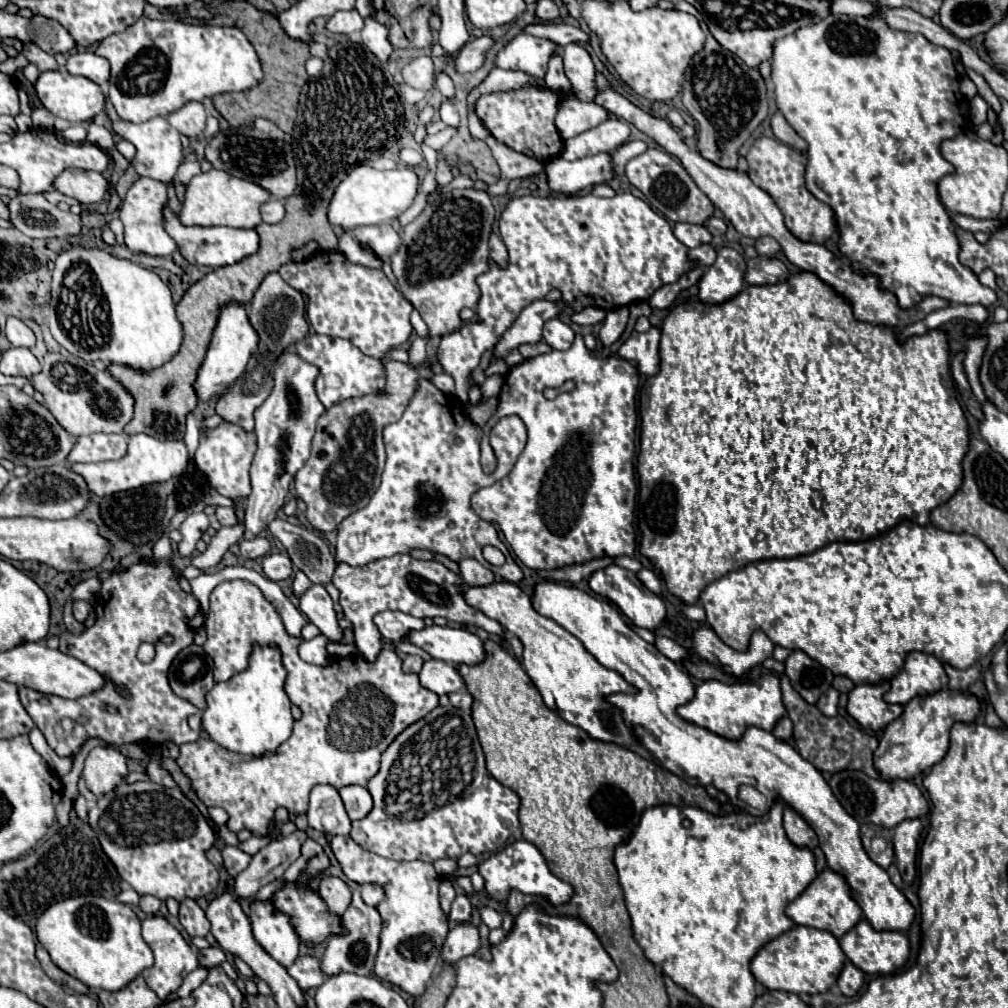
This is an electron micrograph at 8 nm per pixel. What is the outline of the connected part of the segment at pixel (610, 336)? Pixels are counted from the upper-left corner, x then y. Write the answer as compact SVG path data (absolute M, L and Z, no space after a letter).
M615 307L615 309L607 311L607 317L599 331L599 339L603 341L605 347L609 347L611 343L615 343L621 337L621 333L627 325L627 319L629 319L629 307Z

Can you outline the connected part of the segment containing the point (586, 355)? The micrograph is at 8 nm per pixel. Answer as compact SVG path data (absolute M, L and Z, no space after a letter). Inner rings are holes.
M577 335L575 337L575 343L571 345L571 349L567 351L549 351L545 355L537 355L537 357L531 357L515 367L509 369L507 377L505 377L505 383L501 387L501 393L499 393L499 405L497 405L497 411L493 413L493 417L485 423L483 427L483 439L481 439L481 467L485 473L491 473L495 469L495 457L493 457L493 451L491 451L491 445L489 445L489 431L491 427L497 423L497 419L505 417L505 415L519 415L527 427L527 433L529 433L529 439L527 439L527 447L523 449L517 465L513 467L513 471L493 483L491 487L485 487L481 491L477 491L473 497L471 497L471 505L475 509L475 513L485 519L485 521L493 521L501 527L507 543L511 545L513 553L519 557L519 561L523 565L527 565L529 569L559 569L559 567L565 567L565 565L575 565L575 563L585 563L585 561L591 561L591 559L599 559L599 557L633 557L635 555L635 547L637 547L637 535L635 535L635 525L633 525L633 511L635 511L635 497L637 497L637 483L635 483L635 429L637 429L637 409L635 409L635 395L637 395L637 385L639 385L639 375L637 375L637 369L633 363L621 359L621 357L599 357L597 353L589 351L587 349L583 336ZM563 381L575 381L575 389L571 393L561 393L559 397L555 397L553 401L545 399L543 397L543 389L545 387L559 387Z

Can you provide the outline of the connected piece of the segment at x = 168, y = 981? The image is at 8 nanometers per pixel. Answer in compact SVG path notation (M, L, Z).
M151 915L141 925L143 925L143 939L151 947L153 955L155 955L153 967L151 969L145 969L141 975L147 981L147 985L157 993L157 997L159 999L165 999L171 991L175 991L183 983L183 979L193 969L199 967L197 965L197 955L191 949L191 945L183 939L183 935L173 925L169 925L161 915Z

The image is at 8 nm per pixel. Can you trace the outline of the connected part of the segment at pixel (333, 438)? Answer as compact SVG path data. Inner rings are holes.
M385 359L383 365L385 365L385 375L387 375L387 385L383 391L373 393L373 395L343 399L343 401L335 403L333 407L329 407L319 417L317 431L311 441L311 457L295 475L295 495L307 503L305 515L317 531L327 533L327 531L337 529L339 523L347 515L363 509L371 501L373 493L377 491L377 487L381 483L381 473L385 467L385 447L383 447L381 431L387 423L393 423L403 415L405 407L409 405L409 401L413 399L413 395L417 391L417 381L421 379L419 371L409 363Z

